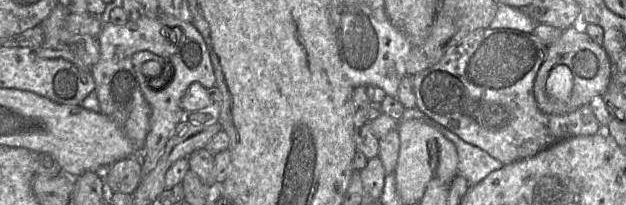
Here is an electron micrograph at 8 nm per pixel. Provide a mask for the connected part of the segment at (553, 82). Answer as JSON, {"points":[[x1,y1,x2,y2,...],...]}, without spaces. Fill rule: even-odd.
{"points":[[557,60,545,66,542,63,534,81,534,96,536,92,541,90,542,86,546,86,546,93,553,99,566,101,573,88,573,77,570,69,565,65,558,65]]}

